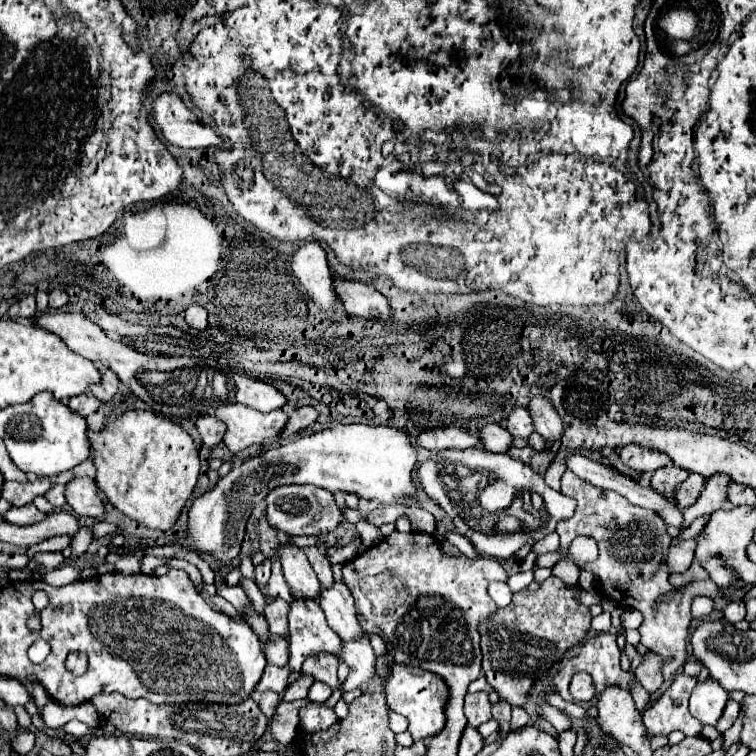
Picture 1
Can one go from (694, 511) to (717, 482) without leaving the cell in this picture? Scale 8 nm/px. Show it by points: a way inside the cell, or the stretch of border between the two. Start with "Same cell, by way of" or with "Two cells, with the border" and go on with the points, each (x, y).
Same cell, by way of (709, 497)

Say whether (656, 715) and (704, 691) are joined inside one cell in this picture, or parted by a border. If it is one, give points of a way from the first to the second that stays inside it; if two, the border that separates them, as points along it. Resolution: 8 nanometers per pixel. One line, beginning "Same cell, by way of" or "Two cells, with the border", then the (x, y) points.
Two cells, with the border (698, 682), (695, 688), (692, 689), (688, 707), (689, 712), (697, 720), (699, 720), (699, 722), (701, 722), (702, 725)

